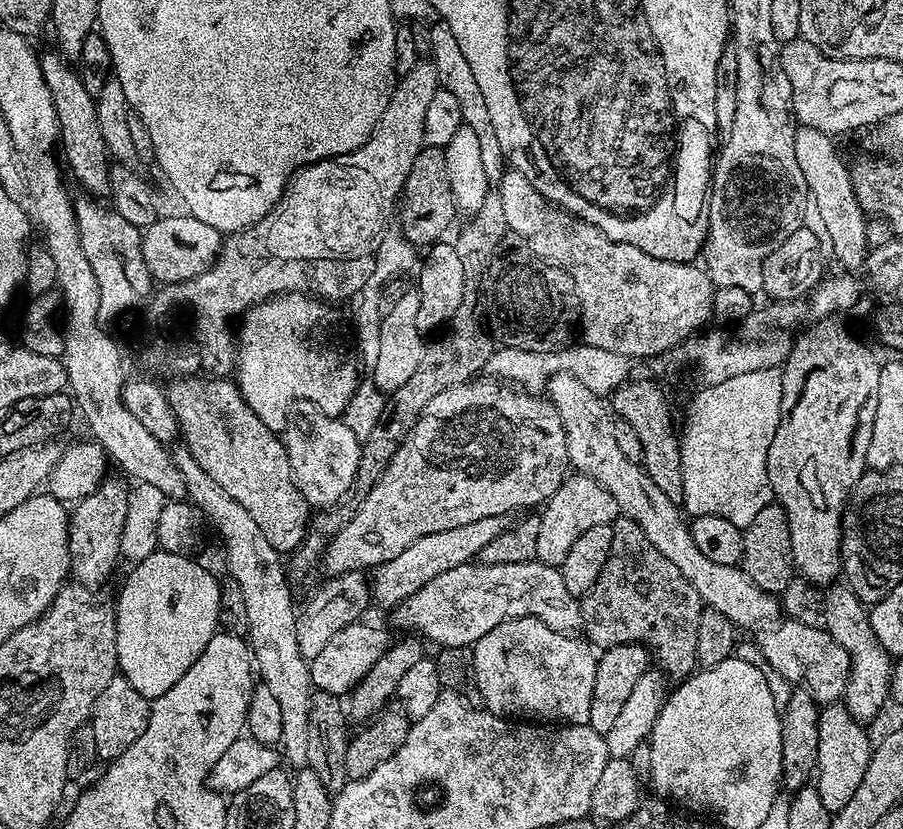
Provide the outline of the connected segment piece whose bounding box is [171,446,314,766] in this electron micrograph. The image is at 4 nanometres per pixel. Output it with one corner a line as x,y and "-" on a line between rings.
187,446
173,447
171,455
178,470
185,479
187,499
191,501
197,512
206,517
207,523
216,527
220,540
224,543
224,560
228,563
227,575
238,587
242,589
242,595
246,597
246,622
248,631
246,639
250,645
250,651
255,667
258,669
259,679
266,686
270,686
274,693
278,706
282,713
282,756
285,761
307,765
306,730
309,725
310,700
314,691
312,675
308,672
309,661
305,660
302,650
298,650
298,632
296,630
297,609
292,609
292,592
288,589
289,577
286,575
286,564
282,561
281,553
266,542
262,530
250,518
250,513
238,506
202,466
190,454

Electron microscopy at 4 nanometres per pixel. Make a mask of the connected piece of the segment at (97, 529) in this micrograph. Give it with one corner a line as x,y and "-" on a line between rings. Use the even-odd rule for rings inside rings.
105,478
89,496
83,496
75,501
68,518
68,567
75,583
83,588
100,590
99,588
112,576
116,563
121,563
120,539
122,538
122,525
126,522
126,502
130,488
120,480

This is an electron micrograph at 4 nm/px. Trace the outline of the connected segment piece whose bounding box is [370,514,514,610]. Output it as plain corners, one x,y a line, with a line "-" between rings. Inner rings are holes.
494,514
490,518
478,518
478,522
466,522
466,526
454,526
454,530
438,530
438,534
426,534
410,542
410,546
406,546
398,558
390,558
390,562
375,569
370,580
371,599
375,603
377,600
386,610
392,610
401,600
420,590
432,578
437,578
438,574
475,561
482,546
487,546
493,538
498,538
498,534
511,528
513,523
511,515

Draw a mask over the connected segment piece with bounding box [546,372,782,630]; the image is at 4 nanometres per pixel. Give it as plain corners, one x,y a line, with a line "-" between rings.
555,372
548,379
546,396
562,418
569,465
577,473
593,476
603,488
610,490
614,502
618,502
620,515
636,522
642,528
642,534
646,534
646,538
650,538
650,542
654,542
654,546
662,550
678,570
682,570
682,578
698,590
705,605
725,615
740,630
752,628
755,624
768,626
781,619
782,604
773,593
754,586
743,568
718,566
718,562
710,562
710,558
694,546
694,538
690,538
688,529
689,521
682,515
677,501
666,498
666,494
654,486
654,478
646,474
644,467
622,454
614,438
615,419
609,405
595,396
585,381
572,372

